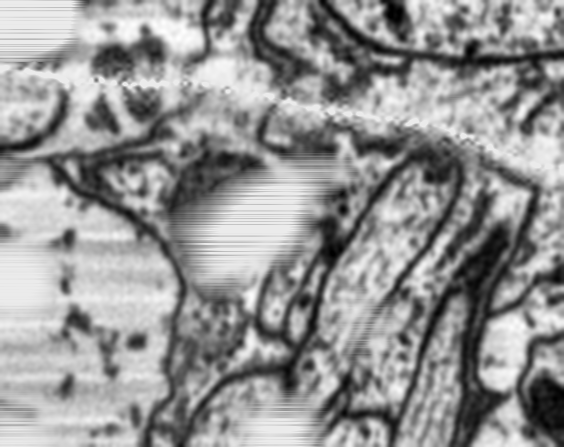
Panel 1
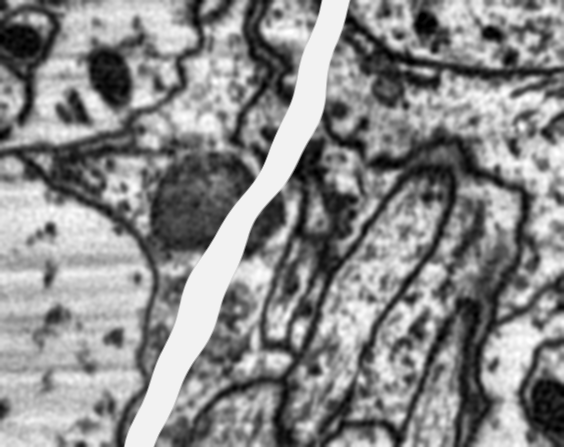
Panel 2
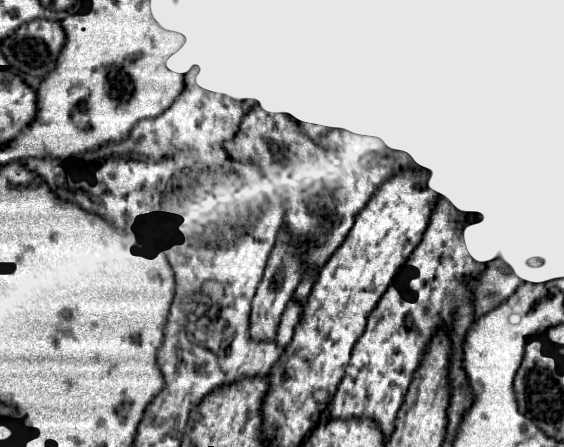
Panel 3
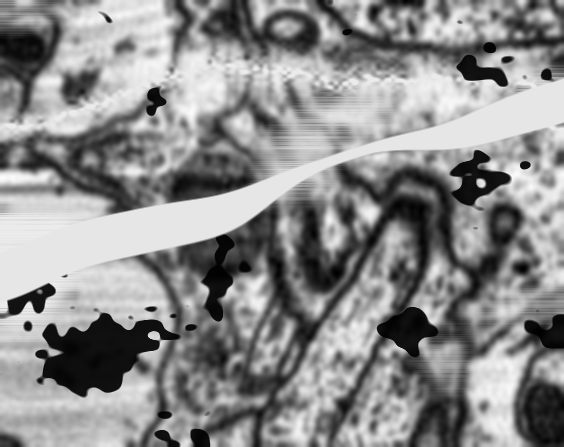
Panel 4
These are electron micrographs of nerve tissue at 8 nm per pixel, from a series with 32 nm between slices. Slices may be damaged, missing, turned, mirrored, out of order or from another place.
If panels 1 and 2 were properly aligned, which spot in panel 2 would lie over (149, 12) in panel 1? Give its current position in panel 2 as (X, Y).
(142, 8)

